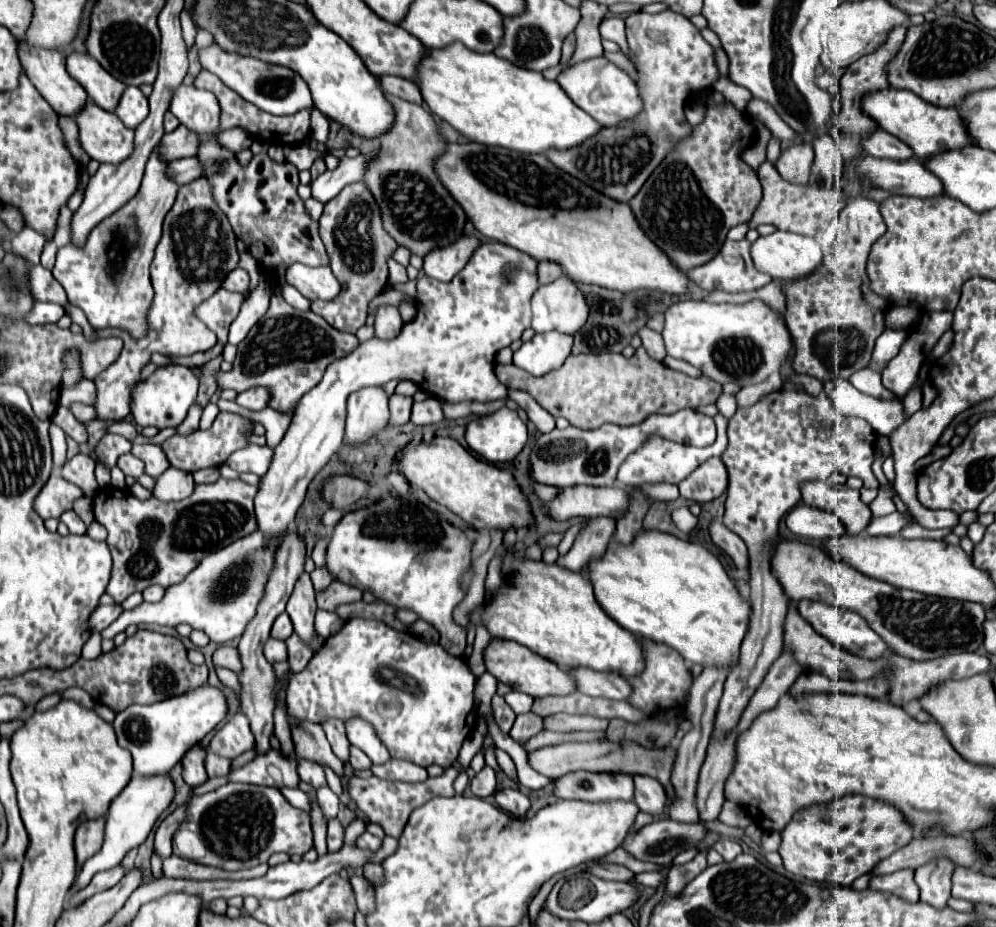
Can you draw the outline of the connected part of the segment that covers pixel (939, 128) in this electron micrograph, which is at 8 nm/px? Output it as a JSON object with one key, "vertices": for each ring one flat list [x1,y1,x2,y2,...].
{"vertices":[[885,88,885,90,869,92,869,94,861,96,857,100,857,104,863,110,863,114,867,114,871,120,877,122,879,128,883,128,885,132,891,132,901,142,911,146,911,150,915,152,915,156,919,160,925,160,925,158,945,152,945,150,973,146,973,140,955,108,939,108,939,106,927,104,925,100,921,100,919,96,915,96,909,90]]}

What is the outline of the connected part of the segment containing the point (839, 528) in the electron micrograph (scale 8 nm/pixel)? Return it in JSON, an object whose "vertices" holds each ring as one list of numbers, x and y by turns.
{"vertices":[[799,504,797,508,793,508,787,514,785,522,795,536,813,540,813,542,825,542,845,532,845,526,841,524,839,516,833,516,833,512,825,512,805,504]]}

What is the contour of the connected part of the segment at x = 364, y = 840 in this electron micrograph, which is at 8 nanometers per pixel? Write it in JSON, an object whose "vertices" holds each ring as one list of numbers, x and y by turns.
{"vertices":[[363,832,357,840,355,840,355,846,357,848,365,848,365,850,379,850,381,848,381,840,369,832]]}

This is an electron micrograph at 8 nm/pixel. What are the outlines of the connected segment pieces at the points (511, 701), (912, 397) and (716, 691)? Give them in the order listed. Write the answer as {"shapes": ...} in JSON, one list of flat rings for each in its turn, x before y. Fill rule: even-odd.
{"shapes":[[[509,692,504,696,505,701,515,714,523,714,523,712,529,712,531,710,531,704,533,704,533,698,527,696,527,694,519,694,519,692]],[[921,390,919,392,909,392,903,398,903,412,905,412,905,416,915,414,919,408,921,408]],[[703,668,703,672,699,674,699,678,693,680,691,686,691,694,689,694,689,702,685,712,689,710,689,722,691,722,691,730,683,736,679,748,677,748,677,760,673,766,673,776,671,782,677,790,679,800,671,804,669,816,677,822,685,822,685,824,695,824,699,822,697,816,697,808,695,808,695,790,697,790,697,780,699,780,699,770,701,764,705,760,705,752,709,746,709,738,711,738,711,730,713,730,713,720,715,720,715,712,717,712,717,704,719,698,723,694,723,684,725,684,725,668]]]}

